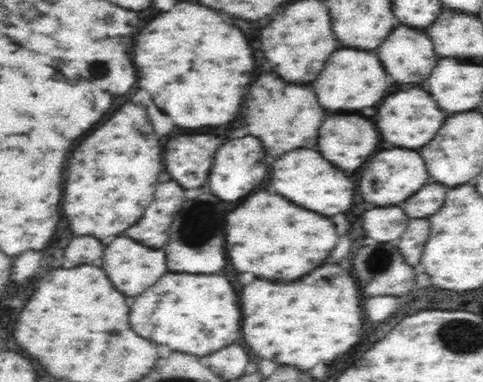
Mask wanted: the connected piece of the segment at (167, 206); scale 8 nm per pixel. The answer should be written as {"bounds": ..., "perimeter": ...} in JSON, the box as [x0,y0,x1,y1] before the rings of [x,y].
{"bounds":[124,180,184,248],"perimeter":[[[170,180],[156,188],[154,202],[146,208],[142,220],[128,228],[124,236],[134,238],[150,248],[162,248],[168,242],[168,228],[174,222],[174,214],[184,206],[184,188]]]}

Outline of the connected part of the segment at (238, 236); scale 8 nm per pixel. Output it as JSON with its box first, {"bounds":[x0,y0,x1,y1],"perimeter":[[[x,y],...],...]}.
{"bounds":[226,190,336,280],"perimeter":[[[260,190],[226,216],[226,250],[238,272],[254,272],[266,280],[298,280],[318,268],[336,246],[334,224],[306,208],[290,204],[280,194]]]}

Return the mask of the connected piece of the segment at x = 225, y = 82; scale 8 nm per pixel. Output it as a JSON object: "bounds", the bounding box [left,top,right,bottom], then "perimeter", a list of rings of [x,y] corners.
{"bounds":[132,2,254,128],"perimeter":[[[180,2],[170,12],[162,12],[152,18],[140,32],[138,40],[134,42],[134,56],[132,56],[140,88],[152,94],[154,104],[168,114],[176,126],[180,128],[206,128],[206,126],[220,126],[234,120],[244,102],[244,90],[252,80],[254,72],[254,56],[246,36],[228,24],[222,14],[202,6]]]}

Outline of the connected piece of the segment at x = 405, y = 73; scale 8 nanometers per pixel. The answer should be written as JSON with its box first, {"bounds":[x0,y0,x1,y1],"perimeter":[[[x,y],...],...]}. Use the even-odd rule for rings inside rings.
{"bounds":[376,25,438,84],"perimeter":[[[408,25],[394,28],[376,52],[386,72],[404,84],[420,84],[438,64],[430,36]]]}

